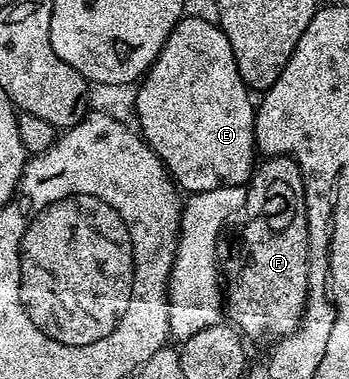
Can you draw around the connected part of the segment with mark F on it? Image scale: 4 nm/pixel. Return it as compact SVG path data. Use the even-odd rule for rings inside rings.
M266 156L255 165L246 186L245 214L242 263L230 279L225 279L224 310L238 333L247 339L277 340L298 327L308 292L308 216L302 173L294 158Z

